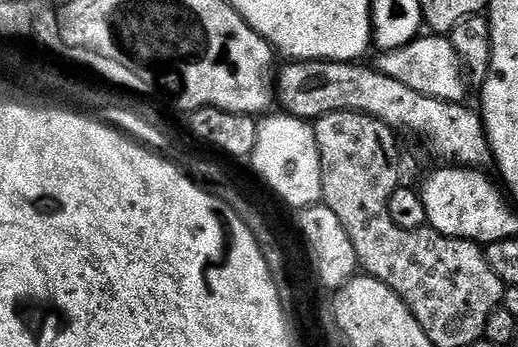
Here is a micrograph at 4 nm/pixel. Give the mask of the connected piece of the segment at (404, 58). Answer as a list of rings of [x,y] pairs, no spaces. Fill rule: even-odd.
[[[442,34],[429,35],[419,35],[405,44],[395,45],[383,51],[386,53],[374,61],[374,66],[379,72],[404,82],[426,96],[436,97],[438,100],[461,101],[464,98],[464,73],[454,43]]]

